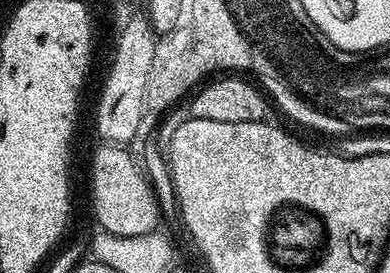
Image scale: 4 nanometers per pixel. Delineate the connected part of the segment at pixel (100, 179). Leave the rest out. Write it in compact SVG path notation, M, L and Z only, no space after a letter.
M124 146L117 149L105 149L97 155L95 161L95 183L93 193L93 213L102 230L111 235L147 235L158 228L157 220L161 209L157 206L154 186L135 164L133 157Z

